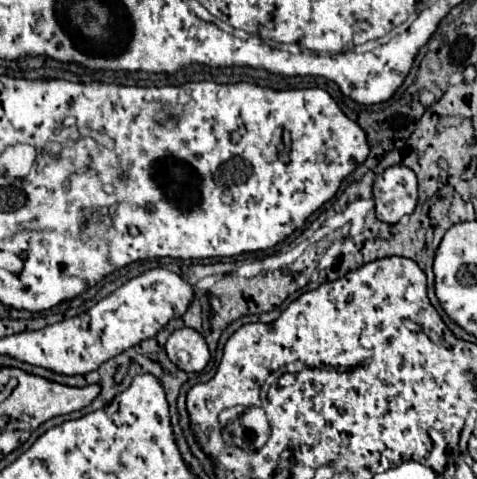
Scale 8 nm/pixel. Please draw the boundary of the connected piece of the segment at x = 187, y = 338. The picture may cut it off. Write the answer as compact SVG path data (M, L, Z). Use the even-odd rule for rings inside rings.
M178 328L166 342L170 360L182 370L202 370L210 360L210 350L200 332L192 328Z

